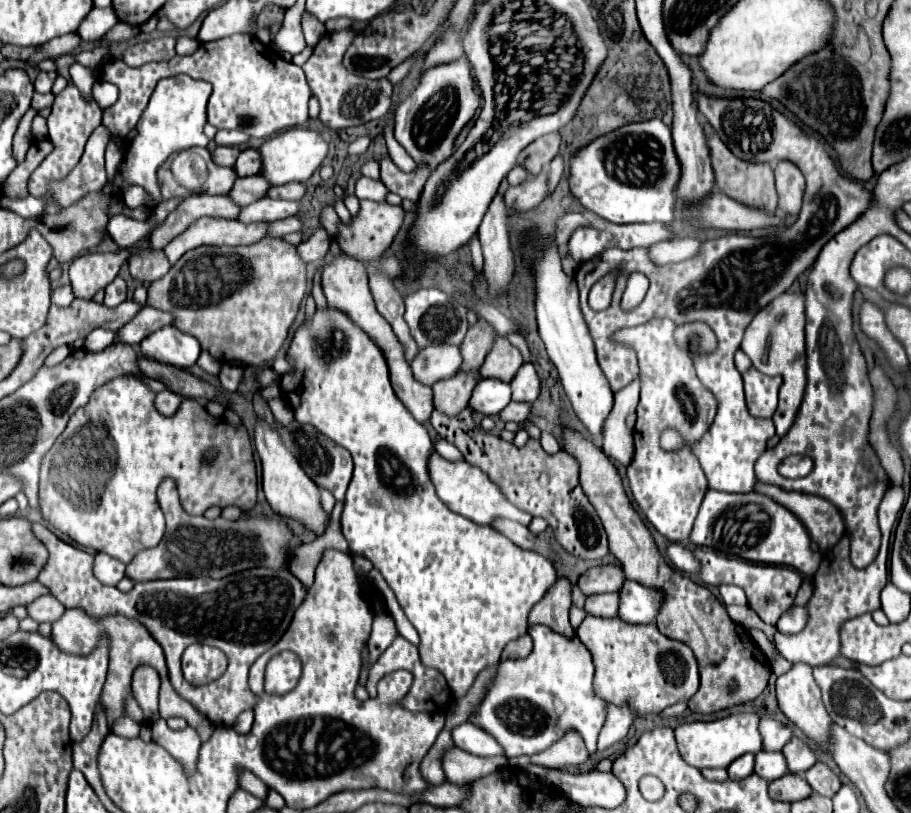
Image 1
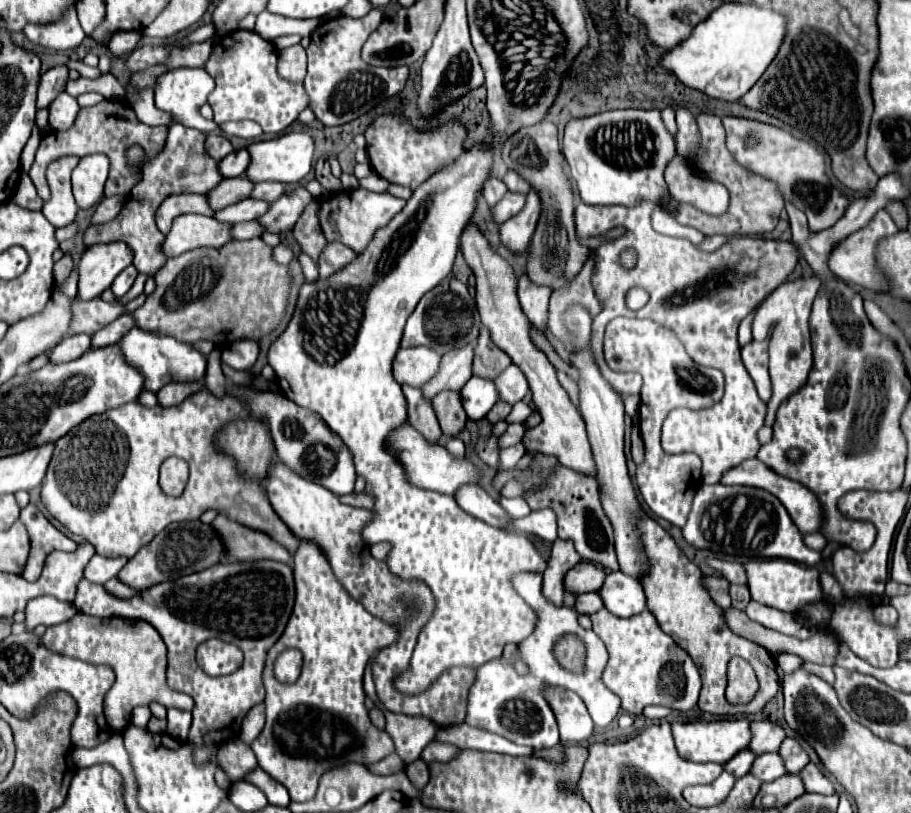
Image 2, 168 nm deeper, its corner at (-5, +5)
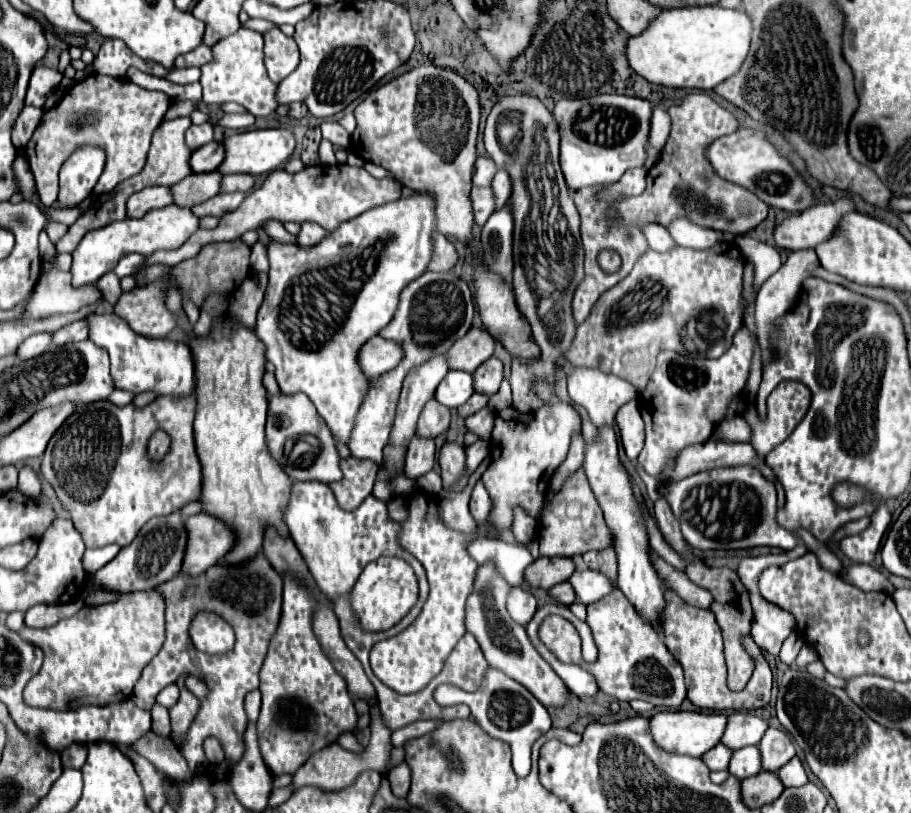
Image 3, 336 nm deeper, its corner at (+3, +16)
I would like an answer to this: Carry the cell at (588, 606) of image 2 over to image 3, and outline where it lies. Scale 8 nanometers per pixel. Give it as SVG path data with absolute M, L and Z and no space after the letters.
M561 582L561 584L553 586L553 588L549 590L549 594L551 594L555 600L559 600L561 604L565 604L565 606L569 606L569 604L573 604L573 602L577 600L577 594L573 592L573 586L571 586L569 582Z

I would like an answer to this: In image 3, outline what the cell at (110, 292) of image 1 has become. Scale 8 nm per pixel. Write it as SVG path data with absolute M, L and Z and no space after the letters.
M127 254L127 256L123 256L123 258L117 262L117 266L113 268L113 272L115 272L115 276L119 276L119 278L131 276L131 274L143 264L143 260L145 260L145 256L141 256L141 254Z

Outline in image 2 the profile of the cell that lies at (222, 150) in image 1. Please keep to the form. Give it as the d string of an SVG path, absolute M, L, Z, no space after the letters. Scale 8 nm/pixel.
M207 135L207 141L205 141L205 151L209 157L213 159L223 159L225 155L229 155L233 151L231 143L223 137L223 135Z

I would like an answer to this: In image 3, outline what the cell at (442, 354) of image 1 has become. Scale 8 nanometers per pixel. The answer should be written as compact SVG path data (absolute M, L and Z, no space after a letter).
M381 336L371 338L359 352L361 370L373 378L397 368L401 360L403 360L401 346L395 340L385 340Z

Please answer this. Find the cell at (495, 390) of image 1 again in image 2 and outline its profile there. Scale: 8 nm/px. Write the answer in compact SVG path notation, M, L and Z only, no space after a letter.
M471 377L463 385L459 395L461 395L461 405L467 417L473 421L483 419L487 411L493 407L493 403L499 401L495 385L489 379L481 379L481 377Z

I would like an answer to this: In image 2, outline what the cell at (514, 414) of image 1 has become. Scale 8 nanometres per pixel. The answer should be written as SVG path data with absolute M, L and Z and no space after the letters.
M499 401L499 403L495 403L493 409L485 415L485 419L487 419L489 423L497 423L497 421L503 421L503 419L509 415L509 411L511 411L511 405Z

